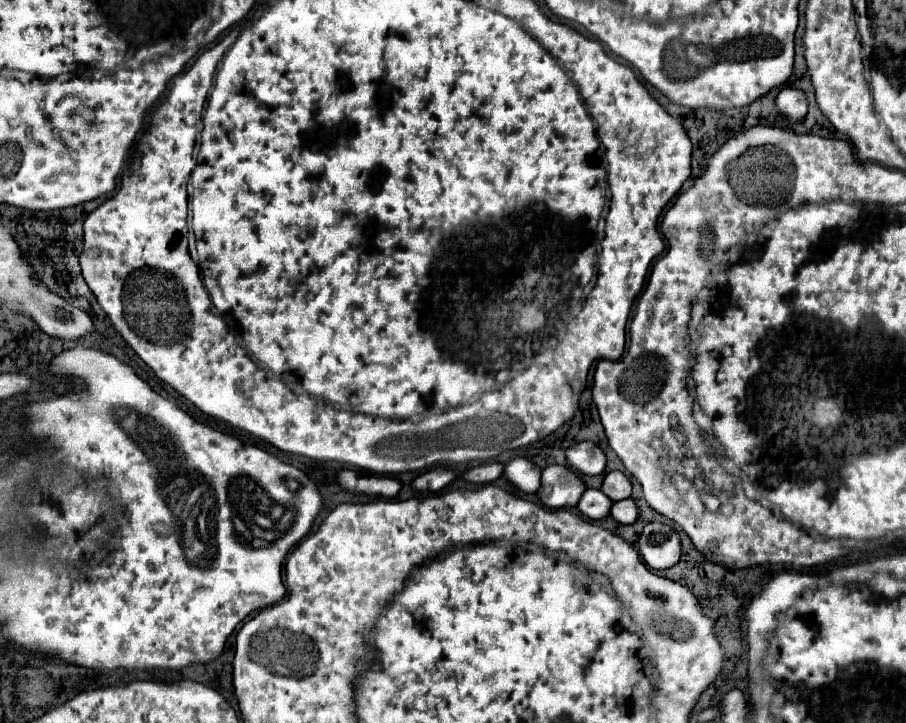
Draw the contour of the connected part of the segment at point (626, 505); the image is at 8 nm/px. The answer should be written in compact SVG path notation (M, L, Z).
M631 498L613 502L613 506L611 506L611 518L615 518L619 524L633 524L637 520L637 516L639 516L637 504Z

